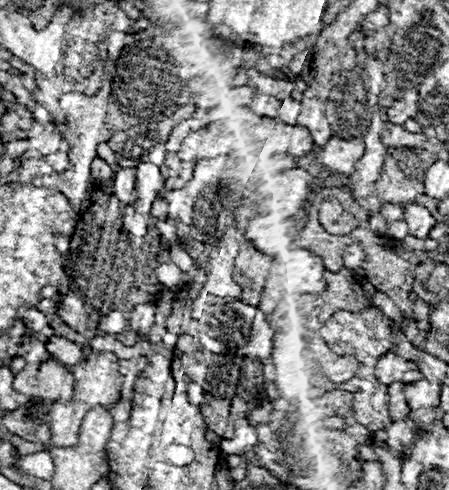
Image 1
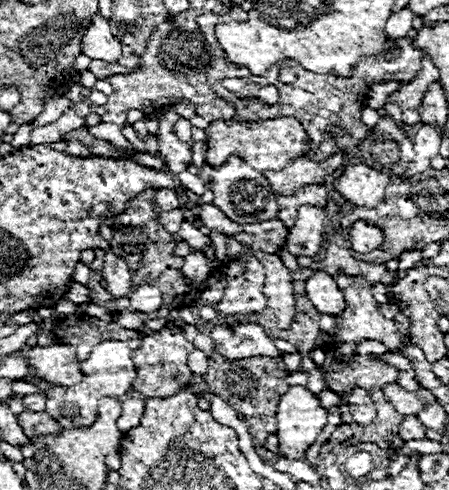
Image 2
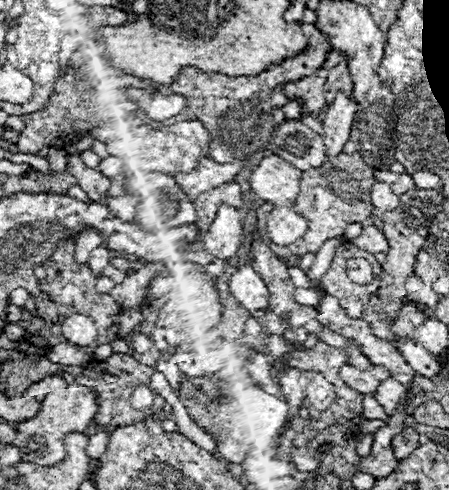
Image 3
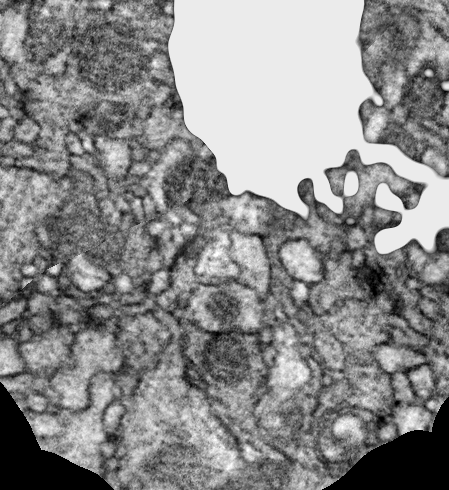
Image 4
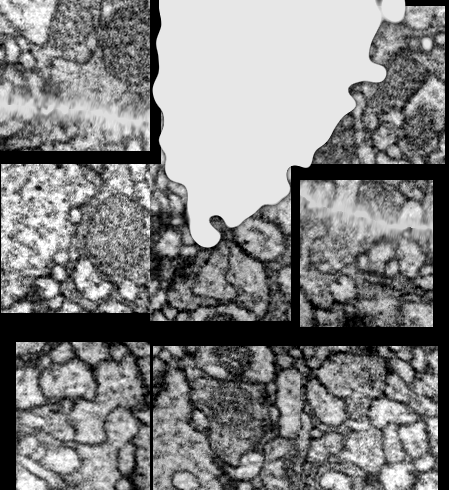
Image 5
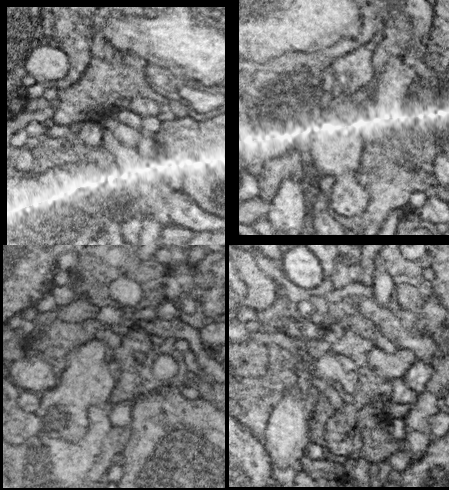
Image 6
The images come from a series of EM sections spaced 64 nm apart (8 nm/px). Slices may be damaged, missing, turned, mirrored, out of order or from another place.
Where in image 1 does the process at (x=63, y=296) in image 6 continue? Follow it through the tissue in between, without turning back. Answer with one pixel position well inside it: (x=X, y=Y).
(x=35, y=320)

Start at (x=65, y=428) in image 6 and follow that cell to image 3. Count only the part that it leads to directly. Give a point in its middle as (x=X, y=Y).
(x=69, y=406)

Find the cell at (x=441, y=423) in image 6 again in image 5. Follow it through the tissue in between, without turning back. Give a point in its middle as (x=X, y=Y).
(x=398, y=479)

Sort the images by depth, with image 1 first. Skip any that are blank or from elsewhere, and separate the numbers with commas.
1, 5, 4, 2, 3, 6

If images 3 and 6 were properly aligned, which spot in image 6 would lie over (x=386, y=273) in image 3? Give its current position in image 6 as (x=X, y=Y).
(x=440, y=249)

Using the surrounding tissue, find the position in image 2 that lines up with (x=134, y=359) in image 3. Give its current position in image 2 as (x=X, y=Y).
(x=197, y=333)

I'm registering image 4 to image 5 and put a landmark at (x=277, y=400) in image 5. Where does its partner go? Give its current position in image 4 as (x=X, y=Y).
(x=271, y=350)

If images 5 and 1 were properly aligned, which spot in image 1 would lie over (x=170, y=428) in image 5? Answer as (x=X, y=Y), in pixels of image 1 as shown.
(x=156, y=429)

